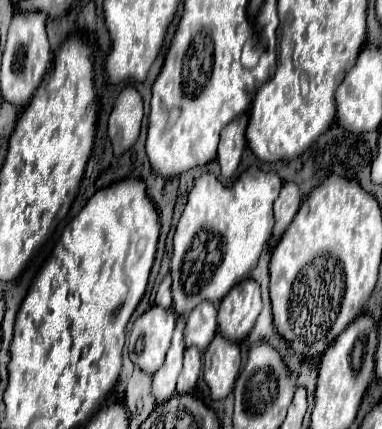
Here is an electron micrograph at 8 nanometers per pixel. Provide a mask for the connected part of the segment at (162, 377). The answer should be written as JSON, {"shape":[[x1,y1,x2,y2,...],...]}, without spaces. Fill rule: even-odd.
{"shape":[[178,316,166,360,160,366,160,370,154,374,152,394,156,394,158,402,166,402,168,398,172,398,172,394,176,394,176,378,178,378,178,372,182,370,182,354,186,350,184,326,186,326,184,316]]}

